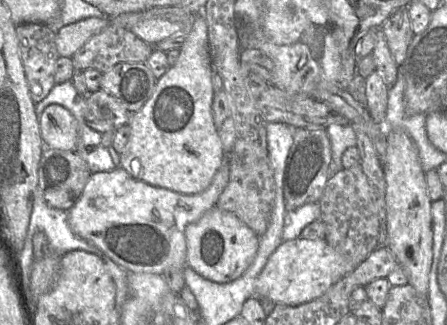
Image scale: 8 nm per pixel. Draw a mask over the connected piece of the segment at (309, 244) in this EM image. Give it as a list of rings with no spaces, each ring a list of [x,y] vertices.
[[[296,238],[283,241],[259,274],[255,296],[267,297],[276,304],[300,305],[322,296],[352,270],[351,264],[325,239]]]

